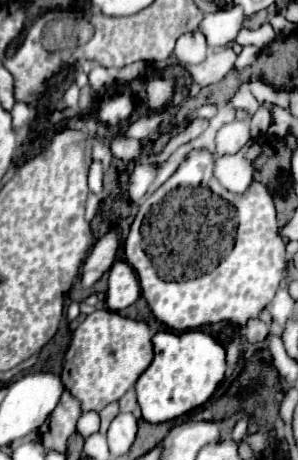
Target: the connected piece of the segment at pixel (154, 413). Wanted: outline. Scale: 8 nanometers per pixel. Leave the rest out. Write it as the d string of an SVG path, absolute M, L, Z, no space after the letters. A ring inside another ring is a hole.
M160 331L152 337L152 345L154 361L136 381L142 417L150 423L172 421L190 409L200 407L224 379L226 351L216 339L202 331Z

